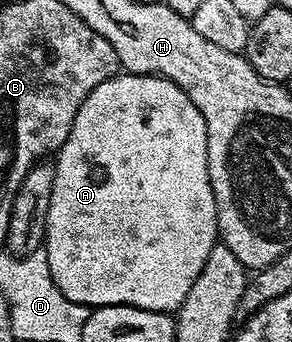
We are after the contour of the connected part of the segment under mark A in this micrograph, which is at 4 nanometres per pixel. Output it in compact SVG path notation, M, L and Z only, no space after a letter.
M117 74L85 97L54 165L45 250L57 289L88 309L125 305L178 312L217 242L201 109L176 83L160 75Z

